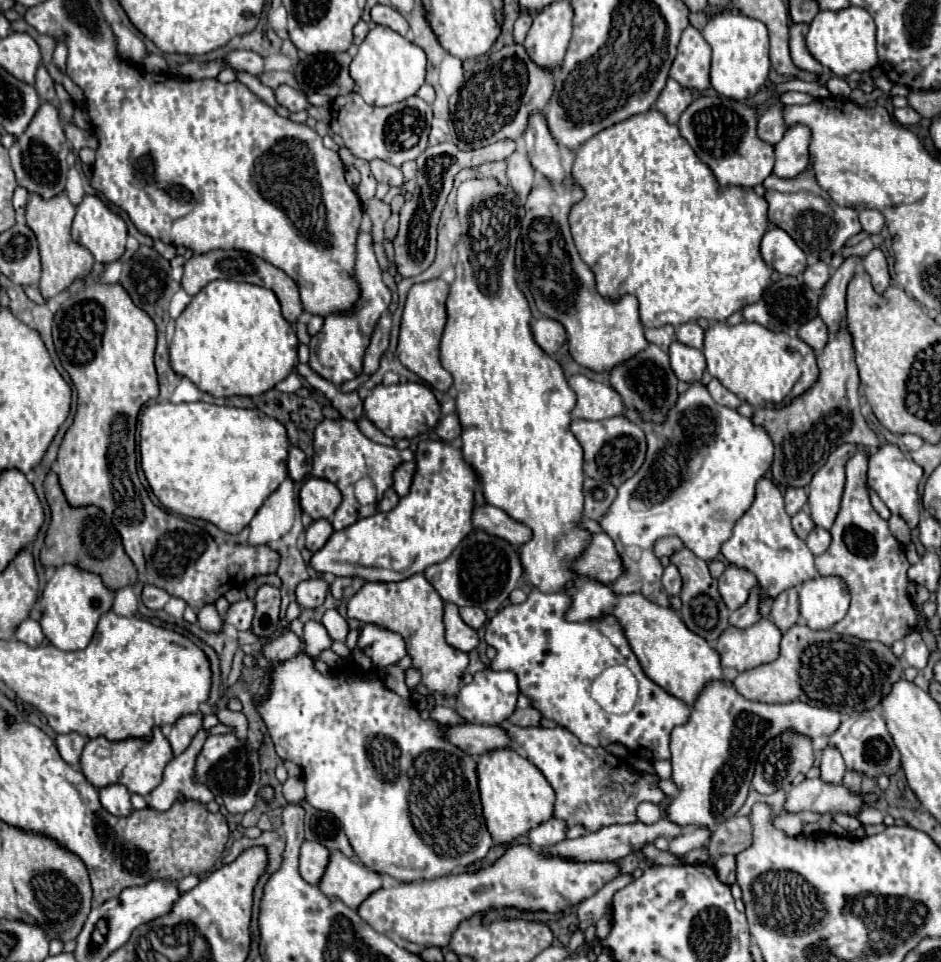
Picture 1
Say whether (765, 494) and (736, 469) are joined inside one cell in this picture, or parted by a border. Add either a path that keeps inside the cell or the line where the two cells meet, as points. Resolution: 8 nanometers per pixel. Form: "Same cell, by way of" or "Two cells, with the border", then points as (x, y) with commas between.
Two cells, with the border (720, 555), (722, 545), (730, 539), (734, 525), (754, 503), (758, 481), (768, 476)

